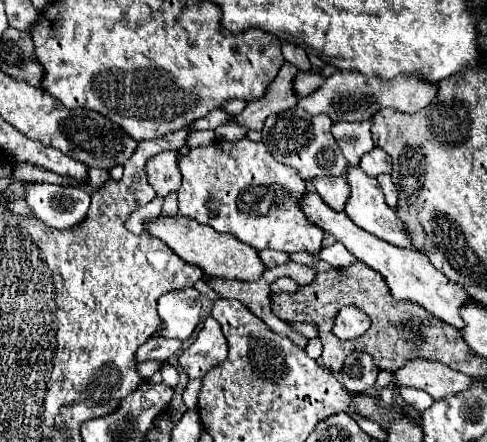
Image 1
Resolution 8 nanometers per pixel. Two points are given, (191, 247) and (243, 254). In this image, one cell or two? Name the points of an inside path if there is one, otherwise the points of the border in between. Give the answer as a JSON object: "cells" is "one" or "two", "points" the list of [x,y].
{"cells":"one","points":[[217,248]]}

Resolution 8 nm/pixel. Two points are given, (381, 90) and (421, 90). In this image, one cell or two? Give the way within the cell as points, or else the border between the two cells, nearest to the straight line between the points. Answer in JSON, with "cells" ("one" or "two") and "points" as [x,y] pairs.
{"cells":"one","points":[[401,90]]}

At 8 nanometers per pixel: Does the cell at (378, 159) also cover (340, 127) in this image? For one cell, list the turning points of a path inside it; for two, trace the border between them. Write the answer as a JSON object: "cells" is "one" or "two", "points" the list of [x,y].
{"cells":"two","points":[[359,164],[362,155],[364,155],[364,153],[373,151],[377,146]]}

